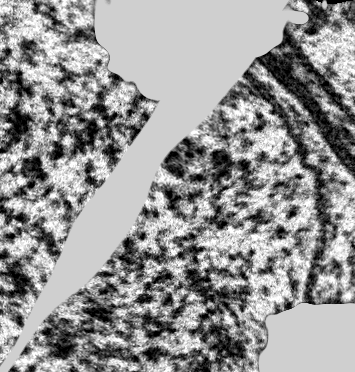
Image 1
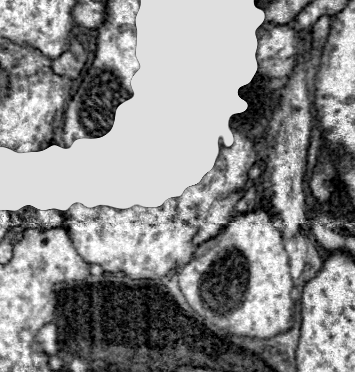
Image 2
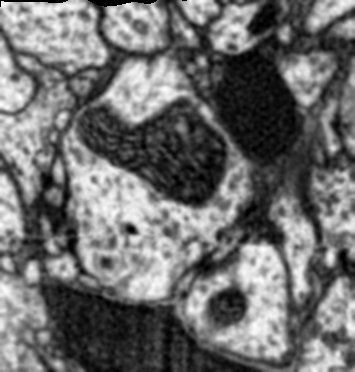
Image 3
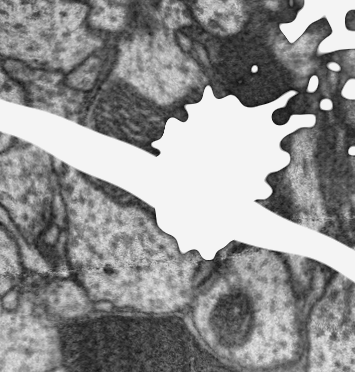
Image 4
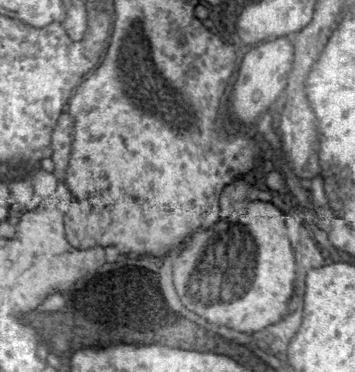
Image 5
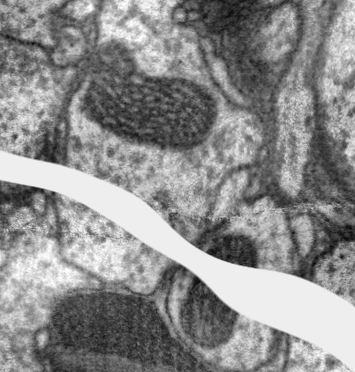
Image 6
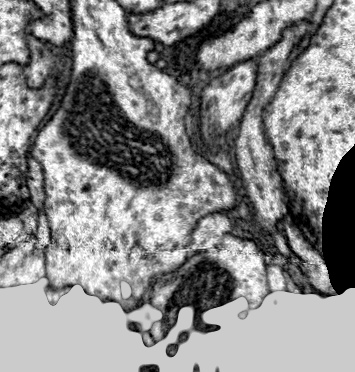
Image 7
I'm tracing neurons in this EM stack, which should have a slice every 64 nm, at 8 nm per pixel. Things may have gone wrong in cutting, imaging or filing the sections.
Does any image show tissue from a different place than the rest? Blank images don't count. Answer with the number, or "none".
1

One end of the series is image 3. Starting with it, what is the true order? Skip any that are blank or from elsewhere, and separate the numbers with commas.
3, 4, 2, 6, 7, 5

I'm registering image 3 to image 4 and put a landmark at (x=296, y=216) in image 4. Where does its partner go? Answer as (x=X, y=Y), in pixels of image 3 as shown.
(x=282, y=242)

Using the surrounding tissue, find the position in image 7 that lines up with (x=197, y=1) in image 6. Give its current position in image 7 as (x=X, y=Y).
(x=172, y=46)

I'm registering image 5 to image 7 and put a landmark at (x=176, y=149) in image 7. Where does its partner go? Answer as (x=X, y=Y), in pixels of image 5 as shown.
(x=212, y=111)

